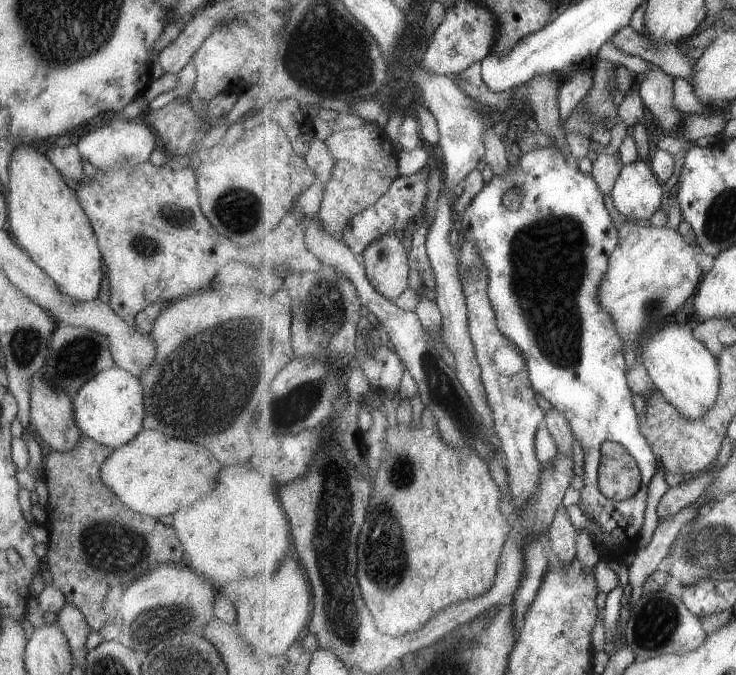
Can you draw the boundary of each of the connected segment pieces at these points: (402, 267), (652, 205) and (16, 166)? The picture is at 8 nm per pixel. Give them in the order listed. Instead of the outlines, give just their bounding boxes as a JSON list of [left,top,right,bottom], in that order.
[[362,231,410,302],[613,162,664,220],[8,145,105,302]]

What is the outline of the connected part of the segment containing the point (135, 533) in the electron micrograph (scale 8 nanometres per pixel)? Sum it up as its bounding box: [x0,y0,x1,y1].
[43,436,184,633]

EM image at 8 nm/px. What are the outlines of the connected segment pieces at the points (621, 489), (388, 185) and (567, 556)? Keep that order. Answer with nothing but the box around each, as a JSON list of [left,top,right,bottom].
[[600,442,642,501],[318,122,402,241],[549,504,579,563]]

